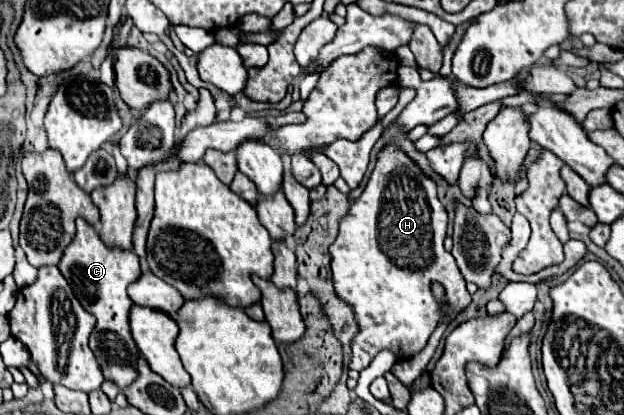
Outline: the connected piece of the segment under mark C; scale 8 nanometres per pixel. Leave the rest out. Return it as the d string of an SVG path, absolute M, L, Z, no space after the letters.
M76 220L76 236L72 244L64 250L64 256L58 264L60 272L66 276L66 280L72 284L72 290L86 312L92 312L96 316L96 328L90 334L90 350L94 352L104 380L114 382L118 388L128 388L138 372L136 364L140 358L140 350L136 348L136 342L132 340L130 328L128 328L128 316L134 306L130 296L126 294L128 284L136 282L142 274L140 260L134 252L108 248L94 226L90 226L86 220Z

